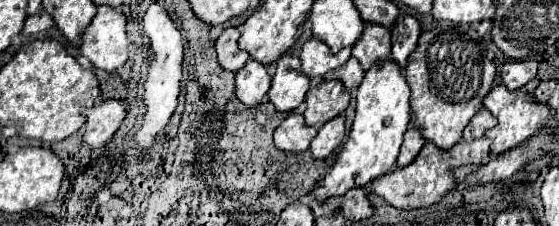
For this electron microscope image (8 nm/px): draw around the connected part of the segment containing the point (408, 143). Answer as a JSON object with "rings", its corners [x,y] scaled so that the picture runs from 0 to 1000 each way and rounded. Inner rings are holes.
{"rings":[[[728,571],[707,739],[714,739],[714,748],[717,739],[728,739],[750,686],[750,668],[753,668],[757,642],[760,642],[760,615],[753,606],[753,588],[746,571]]]}

